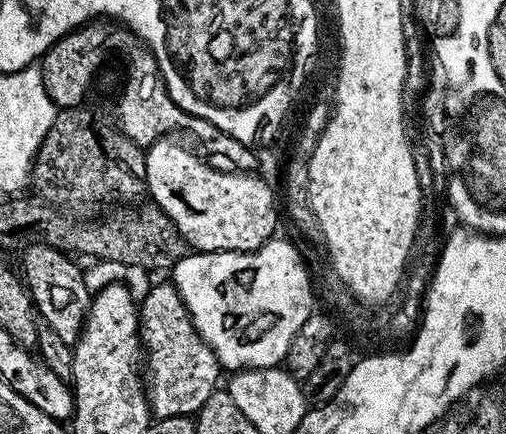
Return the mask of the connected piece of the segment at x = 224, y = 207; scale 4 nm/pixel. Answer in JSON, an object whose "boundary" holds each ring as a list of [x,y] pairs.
{"boundary":[[[152,140],[146,150],[145,189],[150,200],[173,219],[177,231],[186,239],[192,250],[201,253],[252,253],[276,236],[279,213],[275,210],[275,193],[254,172],[240,173],[226,168],[214,169],[206,165],[195,153],[190,153],[175,141]]]}

